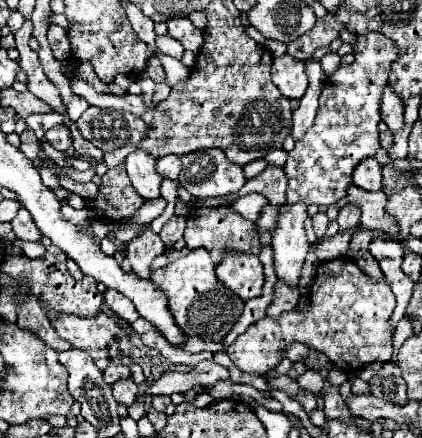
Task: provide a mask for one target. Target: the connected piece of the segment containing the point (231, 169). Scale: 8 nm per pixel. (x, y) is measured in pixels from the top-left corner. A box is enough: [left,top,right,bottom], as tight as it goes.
[179,149,247,199]

